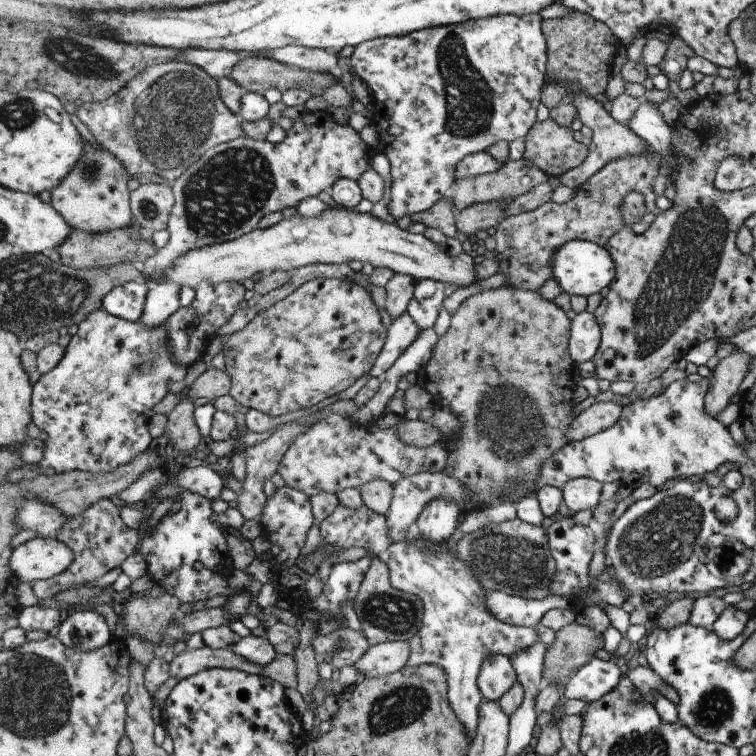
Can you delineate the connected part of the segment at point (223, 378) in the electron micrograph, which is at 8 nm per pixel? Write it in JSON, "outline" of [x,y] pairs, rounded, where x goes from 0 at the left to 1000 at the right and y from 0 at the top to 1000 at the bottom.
{"outline":[[[274,488],[262,497],[262,501],[255,505],[251,522],[257,529],[270,526],[270,529],[287,529],[298,521],[304,521],[307,515],[307,500],[306,496],[296,489]]]}

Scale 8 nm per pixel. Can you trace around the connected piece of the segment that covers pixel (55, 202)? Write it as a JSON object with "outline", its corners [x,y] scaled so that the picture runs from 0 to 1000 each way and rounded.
{"outline":[[[112,189],[112,201],[91,231],[67,253],[67,269],[97,300],[126,310],[144,307],[180,296],[175,283],[175,253],[171,251],[168,221],[164,214],[138,194]]]}

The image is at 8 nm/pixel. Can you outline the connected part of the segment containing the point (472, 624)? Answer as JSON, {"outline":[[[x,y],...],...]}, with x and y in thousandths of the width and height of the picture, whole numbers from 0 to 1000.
{"outline":[[[448,667],[443,677],[422,696],[423,706],[430,717],[448,725],[467,725],[483,721],[496,735],[509,739],[516,751],[516,763],[521,774],[532,782],[546,784],[561,796],[561,816],[558,832],[541,848],[544,862],[538,882],[553,882],[567,876],[586,882],[594,902],[595,934],[606,944],[607,952],[616,960],[616,974],[627,978],[631,974],[635,954],[635,934],[642,923],[638,919],[632,897],[638,889],[638,878],[649,866],[676,868],[688,860],[706,853],[713,841],[706,829],[688,829],[663,823],[644,807],[642,779],[631,767],[622,749],[603,733],[594,730],[574,730],[557,722],[554,714],[537,710],[537,714],[522,717],[516,710],[516,692],[511,681],[491,675],[484,667],[474,673],[459,672]]]}

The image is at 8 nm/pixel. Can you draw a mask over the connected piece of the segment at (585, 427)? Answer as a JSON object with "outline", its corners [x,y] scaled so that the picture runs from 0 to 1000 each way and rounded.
{"outline":[[[810,530],[786,533],[767,546],[754,561],[753,583],[770,583],[819,558],[825,537]]]}

